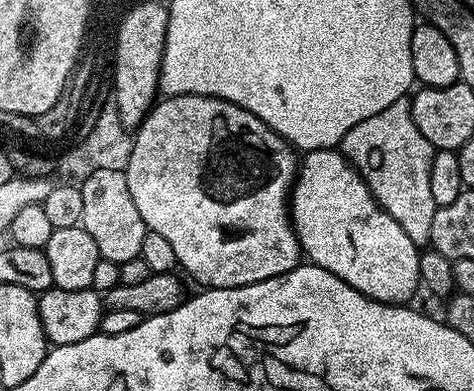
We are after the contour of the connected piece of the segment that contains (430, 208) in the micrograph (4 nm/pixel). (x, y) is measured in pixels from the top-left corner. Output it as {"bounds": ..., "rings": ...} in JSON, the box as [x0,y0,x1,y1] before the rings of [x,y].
{"bounds":[342,99,438,246],"rings":[[[407,99],[399,100],[394,102],[394,106],[386,106],[382,114],[374,114],[374,118],[358,122],[354,130],[344,135],[342,151],[386,214],[390,214],[390,218],[394,218],[394,222],[410,234],[417,246],[427,245],[438,207],[434,194],[430,194],[430,166],[434,149],[426,138],[422,138],[422,130],[414,126],[411,103]]]}

